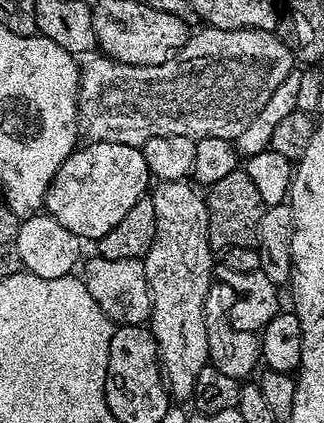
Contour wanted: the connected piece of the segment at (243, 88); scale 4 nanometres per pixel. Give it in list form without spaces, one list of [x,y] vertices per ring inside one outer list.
[[[208,26],[200,29],[202,32],[192,37],[189,43],[181,49],[179,55],[167,62],[163,62],[159,66],[131,66],[130,64],[120,64],[118,60],[112,60],[110,56],[104,54],[93,54],[88,57],[89,60],[80,65],[81,81],[79,82],[79,90],[77,91],[77,118],[80,127],[89,135],[90,141],[96,142],[115,142],[116,144],[132,144],[140,146],[147,143],[151,138],[163,138],[164,136],[186,136],[192,140],[199,141],[205,138],[223,138],[230,141],[236,141],[239,134],[243,134],[243,130],[247,130],[247,126],[251,126],[251,118],[255,118],[255,114],[265,105],[267,98],[275,90],[279,90],[279,86],[283,82],[283,78],[287,78],[295,70],[295,53],[293,49],[288,48],[281,41],[281,37],[276,31],[264,32],[262,28],[240,28],[239,30],[219,30],[218,28],[210,28]]]

